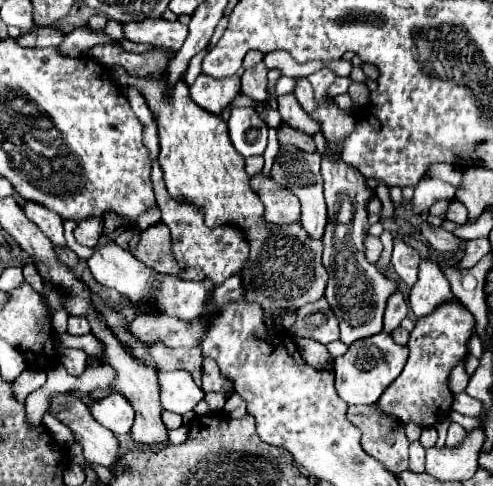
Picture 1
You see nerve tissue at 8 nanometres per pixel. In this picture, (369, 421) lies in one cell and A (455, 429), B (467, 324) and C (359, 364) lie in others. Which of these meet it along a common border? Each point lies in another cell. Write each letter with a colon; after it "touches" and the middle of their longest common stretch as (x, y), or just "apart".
A: apart
B: touches (390, 414)
C: touches (362, 404)

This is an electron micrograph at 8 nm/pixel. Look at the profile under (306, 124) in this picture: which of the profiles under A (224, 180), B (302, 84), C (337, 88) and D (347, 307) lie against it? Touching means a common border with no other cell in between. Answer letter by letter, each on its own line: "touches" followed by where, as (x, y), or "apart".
A: apart
B: touches (300, 103)
C: apart
D: touches (314, 120)

